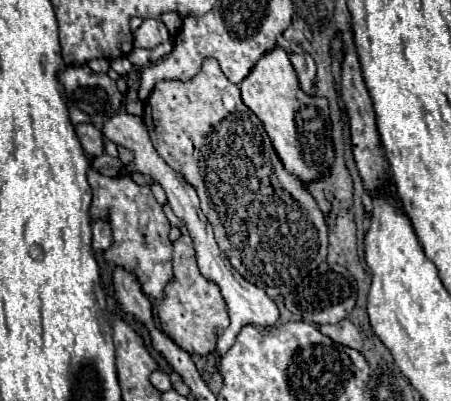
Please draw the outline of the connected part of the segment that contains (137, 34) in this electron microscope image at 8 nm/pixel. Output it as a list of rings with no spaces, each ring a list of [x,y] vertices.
[[[146,18],[138,30],[134,30],[134,46],[136,48],[156,48],[162,42],[170,40],[170,32],[166,24],[158,18]]]

